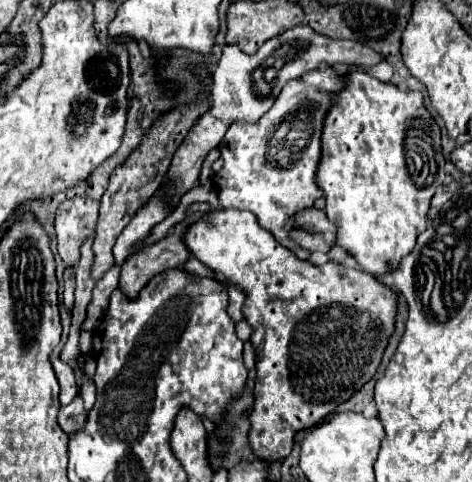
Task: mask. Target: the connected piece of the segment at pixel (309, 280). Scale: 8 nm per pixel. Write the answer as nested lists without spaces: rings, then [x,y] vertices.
[[[235,208],[209,212],[209,216],[199,218],[191,230],[187,230],[185,242],[193,256],[245,294],[243,316],[253,328],[249,340],[255,348],[257,362],[249,440],[257,458],[281,460],[291,452],[297,432],[319,424],[375,376],[389,338],[395,332],[397,294],[361,270],[337,262],[315,266],[309,260],[297,258],[293,250],[281,246],[275,236],[257,222],[255,214]]]

